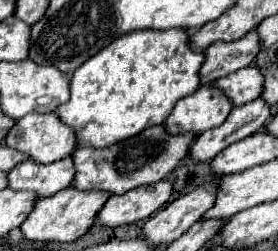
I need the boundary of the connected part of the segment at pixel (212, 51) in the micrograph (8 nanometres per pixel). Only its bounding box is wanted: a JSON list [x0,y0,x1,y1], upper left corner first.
[201,31,259,85]

